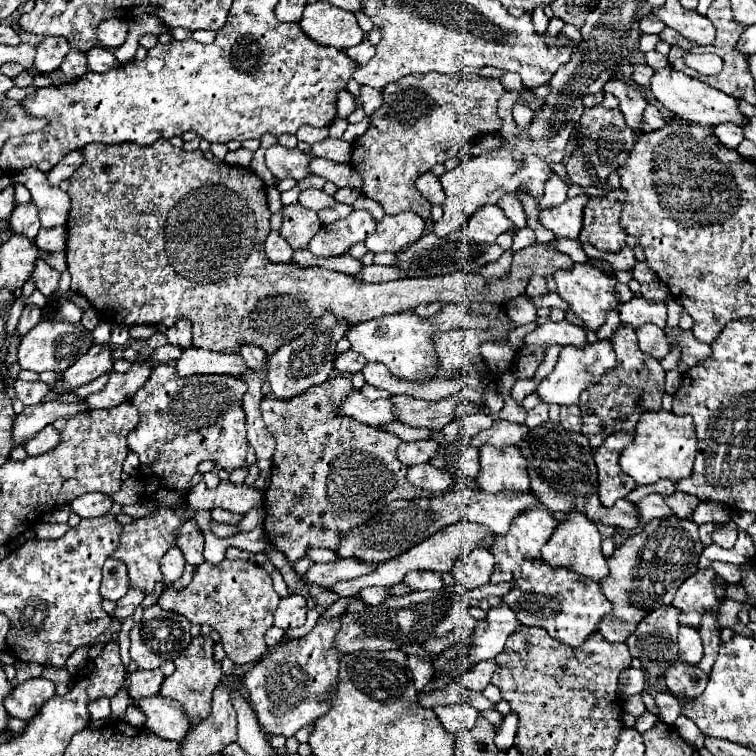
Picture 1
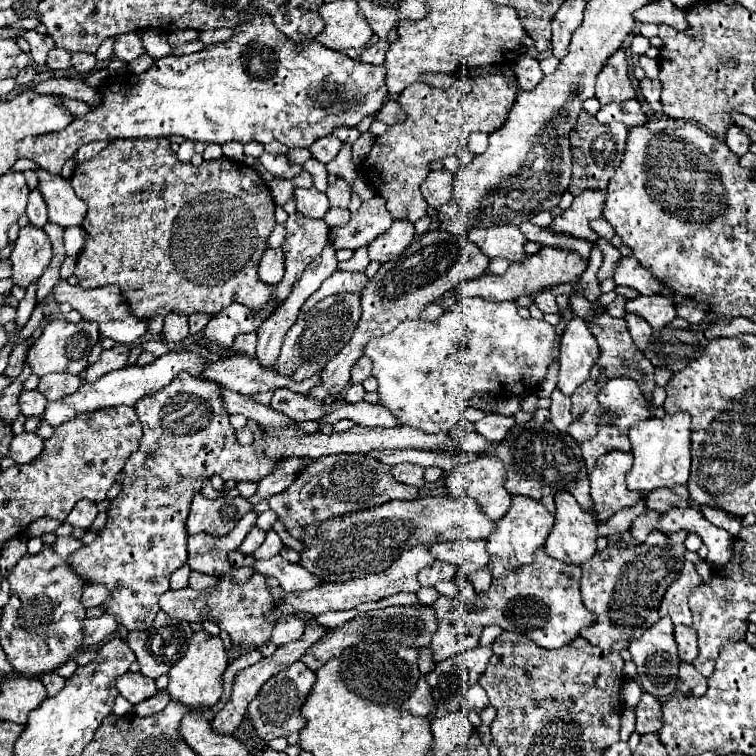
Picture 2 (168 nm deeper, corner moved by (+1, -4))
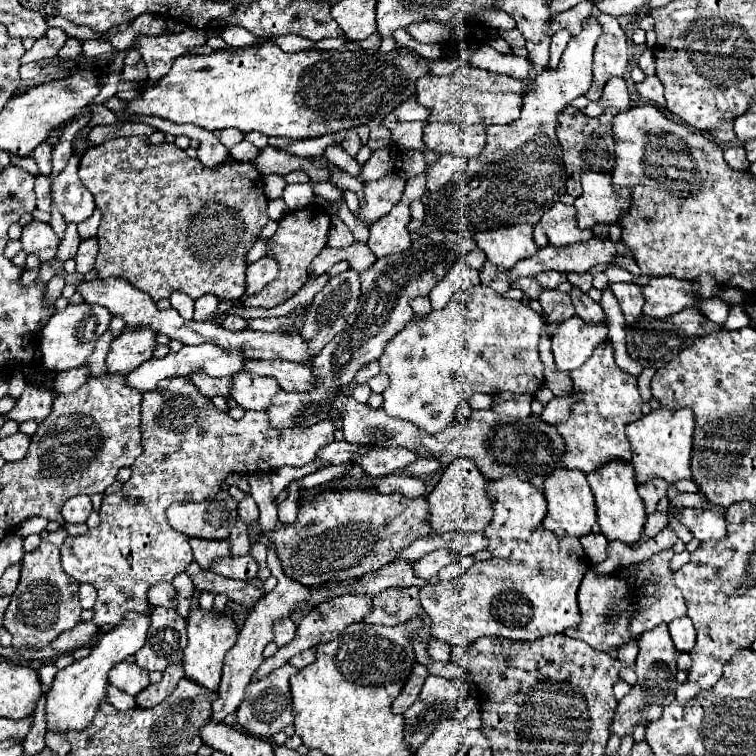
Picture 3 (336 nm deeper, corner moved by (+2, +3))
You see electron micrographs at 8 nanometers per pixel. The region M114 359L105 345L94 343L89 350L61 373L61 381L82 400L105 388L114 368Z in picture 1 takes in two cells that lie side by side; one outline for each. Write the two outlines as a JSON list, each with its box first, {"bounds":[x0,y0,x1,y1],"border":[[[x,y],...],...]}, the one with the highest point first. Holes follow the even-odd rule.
[{"bounds":[61,343,114,392],"border":[[[94,343],[67,371],[61,373],[61,381],[69,391],[74,392],[76,388],[95,380],[103,373],[111,373],[113,365],[114,359],[110,350],[105,345]]]},{"bounds":[74,372,110,400],"border":[[[105,372],[101,376],[98,376],[98,378],[95,378],[95,380],[92,380],[91,382],[84,384],[84,386],[80,386],[80,388],[76,388],[74,394],[76,394],[77,396],[79,396],[79,398],[84,400],[86,396],[103,390],[103,388],[105,388],[105,385],[107,385],[109,378],[110,373]]]}]

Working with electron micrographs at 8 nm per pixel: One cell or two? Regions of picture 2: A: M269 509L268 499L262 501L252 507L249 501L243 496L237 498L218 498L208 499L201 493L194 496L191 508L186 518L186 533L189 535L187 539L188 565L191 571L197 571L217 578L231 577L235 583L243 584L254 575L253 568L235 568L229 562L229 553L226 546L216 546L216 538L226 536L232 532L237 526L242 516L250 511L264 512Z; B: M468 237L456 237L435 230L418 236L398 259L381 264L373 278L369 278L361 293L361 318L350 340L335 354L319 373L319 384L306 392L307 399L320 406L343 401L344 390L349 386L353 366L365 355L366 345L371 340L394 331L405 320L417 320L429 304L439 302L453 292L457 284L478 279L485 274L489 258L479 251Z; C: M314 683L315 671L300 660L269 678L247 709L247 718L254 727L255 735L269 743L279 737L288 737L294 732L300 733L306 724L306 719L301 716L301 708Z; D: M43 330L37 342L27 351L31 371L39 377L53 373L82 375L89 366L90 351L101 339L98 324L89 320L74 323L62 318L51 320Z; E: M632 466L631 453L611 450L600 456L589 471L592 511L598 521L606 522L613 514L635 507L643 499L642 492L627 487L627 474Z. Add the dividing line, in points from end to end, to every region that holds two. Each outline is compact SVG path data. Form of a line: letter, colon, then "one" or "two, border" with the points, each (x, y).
A: two, border (189, 536), (204, 532), (215, 538)
B: one
C: one
D: one
E: one

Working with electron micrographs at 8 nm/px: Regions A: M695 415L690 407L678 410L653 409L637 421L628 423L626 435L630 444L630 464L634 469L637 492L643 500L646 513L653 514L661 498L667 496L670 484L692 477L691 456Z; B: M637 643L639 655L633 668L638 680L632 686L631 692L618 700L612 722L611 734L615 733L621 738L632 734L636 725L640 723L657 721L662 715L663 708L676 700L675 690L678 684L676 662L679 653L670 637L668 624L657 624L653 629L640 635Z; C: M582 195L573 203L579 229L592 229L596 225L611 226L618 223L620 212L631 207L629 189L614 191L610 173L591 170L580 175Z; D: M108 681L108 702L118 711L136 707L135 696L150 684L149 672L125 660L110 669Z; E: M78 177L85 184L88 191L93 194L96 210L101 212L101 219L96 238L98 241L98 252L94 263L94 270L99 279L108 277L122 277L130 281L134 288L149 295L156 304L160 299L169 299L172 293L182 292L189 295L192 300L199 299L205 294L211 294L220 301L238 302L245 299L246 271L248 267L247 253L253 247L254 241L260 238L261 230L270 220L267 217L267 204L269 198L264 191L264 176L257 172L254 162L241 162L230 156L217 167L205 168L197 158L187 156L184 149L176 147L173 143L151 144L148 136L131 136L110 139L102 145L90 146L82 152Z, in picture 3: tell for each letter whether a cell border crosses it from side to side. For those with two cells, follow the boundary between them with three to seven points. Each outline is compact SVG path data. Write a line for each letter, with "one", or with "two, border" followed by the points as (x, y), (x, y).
A: two, border (638, 484), (658, 477), (664, 479), (669, 484)
B: one
C: one
D: two, border (110, 685), (113, 684), (120, 690), (134, 696)
E: one

